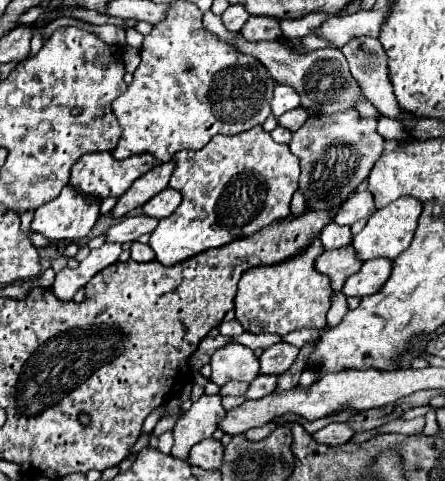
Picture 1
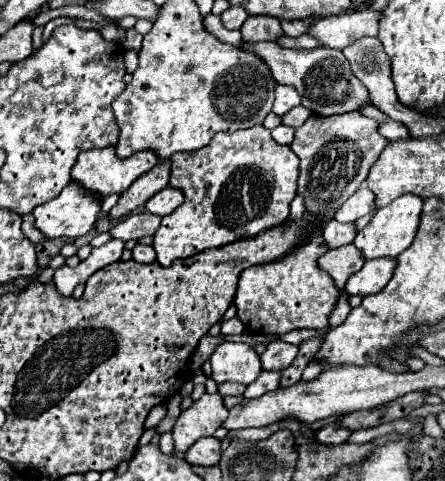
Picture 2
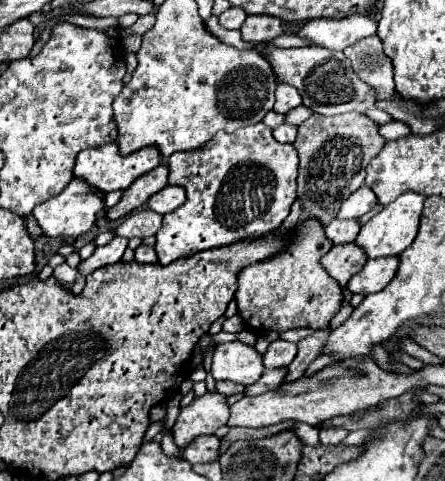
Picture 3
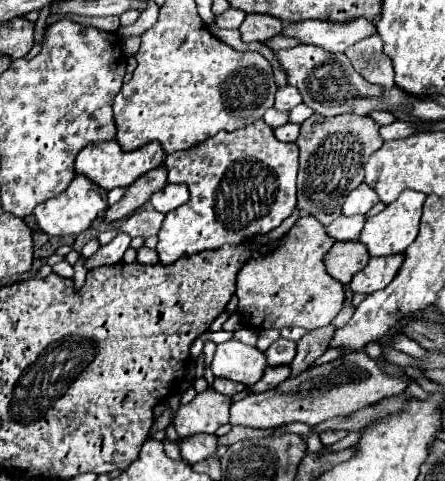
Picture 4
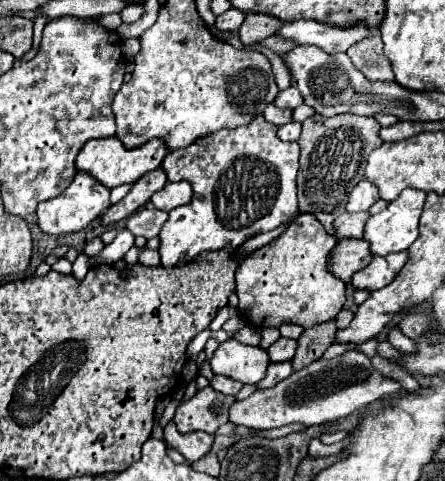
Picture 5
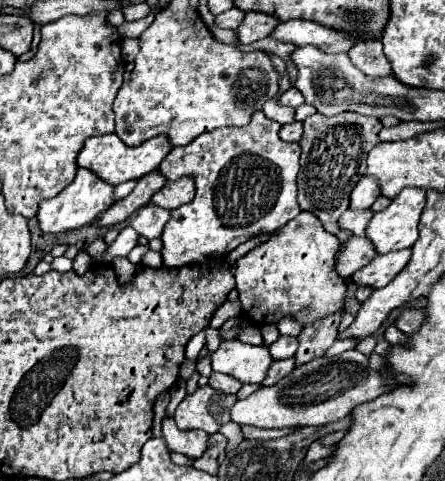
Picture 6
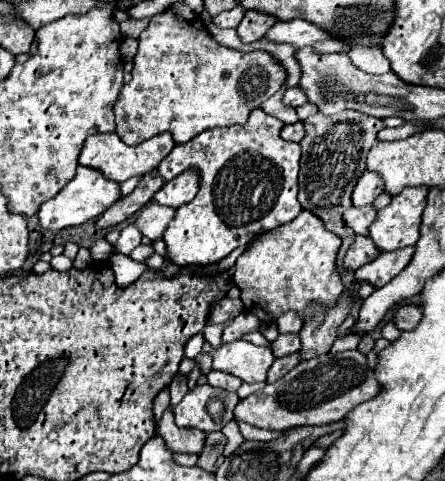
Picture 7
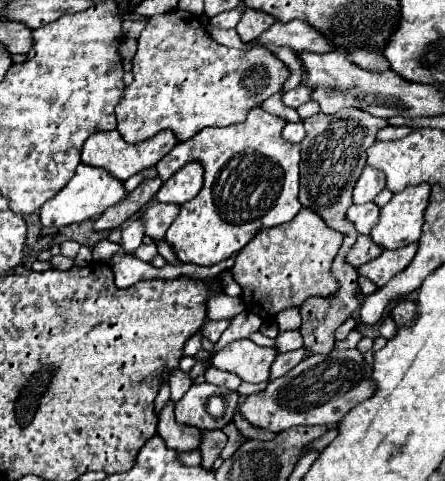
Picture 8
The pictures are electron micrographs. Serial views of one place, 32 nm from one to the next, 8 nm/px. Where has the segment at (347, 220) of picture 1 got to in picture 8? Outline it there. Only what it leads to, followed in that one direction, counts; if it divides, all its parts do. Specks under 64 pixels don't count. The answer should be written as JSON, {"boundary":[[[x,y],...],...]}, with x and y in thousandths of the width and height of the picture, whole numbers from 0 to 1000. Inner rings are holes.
{"boundary":[[[822,345],[796,387],[796,420],[800,424],[818,424],[818,420],[831,420],[840,416],[867,387],[867,374],[863,374],[863,358],[836,349],[836,345]]]}

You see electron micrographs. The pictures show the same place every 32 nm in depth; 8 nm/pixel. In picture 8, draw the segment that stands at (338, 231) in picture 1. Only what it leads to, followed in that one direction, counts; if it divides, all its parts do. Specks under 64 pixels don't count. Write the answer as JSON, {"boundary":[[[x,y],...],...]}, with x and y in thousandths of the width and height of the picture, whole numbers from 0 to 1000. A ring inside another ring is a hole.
{"boundary":[[[845,420],[796,424],[782,432],[782,453],[796,462],[809,486],[831,486],[831,478],[849,466],[849,449],[854,449],[854,428]]]}

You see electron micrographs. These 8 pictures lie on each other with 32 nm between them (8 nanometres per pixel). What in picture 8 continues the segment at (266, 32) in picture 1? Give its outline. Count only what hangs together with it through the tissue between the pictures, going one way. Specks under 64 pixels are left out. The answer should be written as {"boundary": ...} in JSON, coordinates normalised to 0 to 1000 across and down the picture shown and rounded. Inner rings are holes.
{"boundary":[[[553,17],[548,29],[544,29],[544,42],[535,46],[530,62],[544,79],[544,87],[562,87],[566,79],[584,75],[593,62],[602,62],[602,54],[616,46],[620,37],[593,29],[593,25],[580,25],[580,21],[562,21]]]}

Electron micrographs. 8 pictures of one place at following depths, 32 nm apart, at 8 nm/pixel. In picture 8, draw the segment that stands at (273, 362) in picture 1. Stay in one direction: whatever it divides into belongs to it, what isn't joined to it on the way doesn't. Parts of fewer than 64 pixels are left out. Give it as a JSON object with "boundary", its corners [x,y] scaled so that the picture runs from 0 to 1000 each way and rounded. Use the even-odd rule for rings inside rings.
{"boundary":[[[638,686],[625,694],[620,703],[620,728],[625,732],[647,732],[647,728],[665,728],[674,723],[683,711],[679,711],[679,694],[674,686]]]}

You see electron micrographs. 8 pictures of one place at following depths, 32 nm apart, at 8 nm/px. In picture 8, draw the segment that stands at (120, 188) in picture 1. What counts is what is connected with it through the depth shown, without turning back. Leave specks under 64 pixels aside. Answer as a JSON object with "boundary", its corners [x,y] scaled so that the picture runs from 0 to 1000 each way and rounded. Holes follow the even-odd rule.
{"boundary":[[[243,270],[243,274],[216,274],[207,279],[184,312],[184,337],[202,341],[202,345],[220,345],[220,349],[238,349],[243,358],[252,358],[252,366],[270,370],[270,374],[288,374],[297,362],[355,341],[360,328],[369,328],[391,304],[396,304],[396,279],[387,270],[364,270],[351,283],[324,291],[324,295],[306,295],[306,299],[288,299],[279,295],[279,287],[270,283],[265,270]]]}

